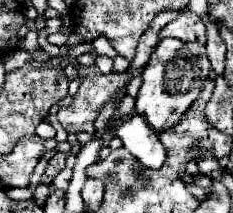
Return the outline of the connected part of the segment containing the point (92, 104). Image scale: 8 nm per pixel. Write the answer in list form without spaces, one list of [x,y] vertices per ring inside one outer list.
[[[81,66],[79,74],[83,74],[79,92],[75,94],[71,106],[61,108],[57,112],[57,118],[67,132],[95,134],[93,122],[99,110],[103,108],[107,100],[115,100],[119,98],[119,94],[123,94],[127,82],[131,80],[131,74],[127,72],[101,74],[97,66],[91,66],[91,68]]]

